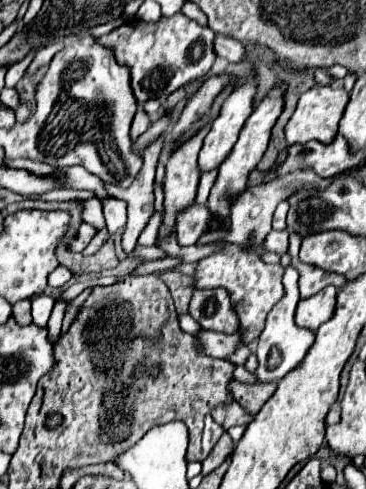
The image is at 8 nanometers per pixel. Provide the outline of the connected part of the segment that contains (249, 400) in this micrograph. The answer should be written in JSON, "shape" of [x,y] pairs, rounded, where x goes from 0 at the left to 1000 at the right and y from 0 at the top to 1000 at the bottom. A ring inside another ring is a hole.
{"shape":[[[631,779],[626,783],[626,800],[637,804],[631,812],[669,836],[680,840],[686,849],[697,849],[719,828],[724,820],[740,812],[740,804],[751,800],[757,783],[708,783],[708,787],[675,787],[675,783],[658,783],[658,779]]]}

